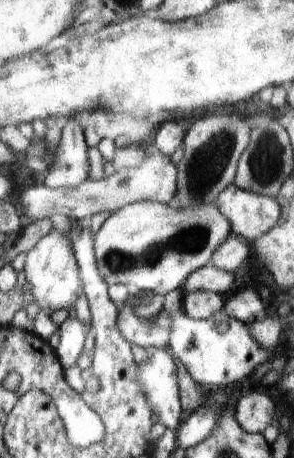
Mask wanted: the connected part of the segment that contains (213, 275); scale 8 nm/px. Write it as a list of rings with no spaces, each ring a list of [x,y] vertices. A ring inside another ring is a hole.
[[[210,264],[198,268],[196,272],[192,273],[185,281],[184,288],[181,291],[183,295],[198,290],[221,294],[228,291],[236,279],[236,275],[220,271],[216,266]]]

